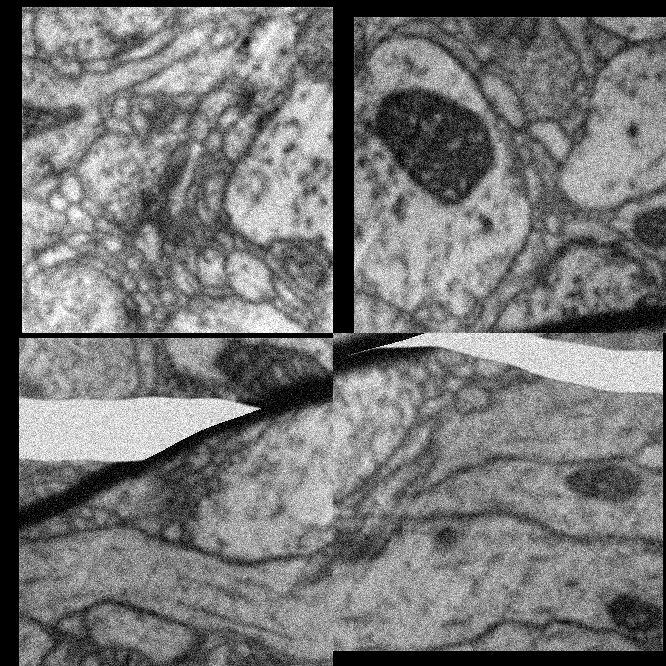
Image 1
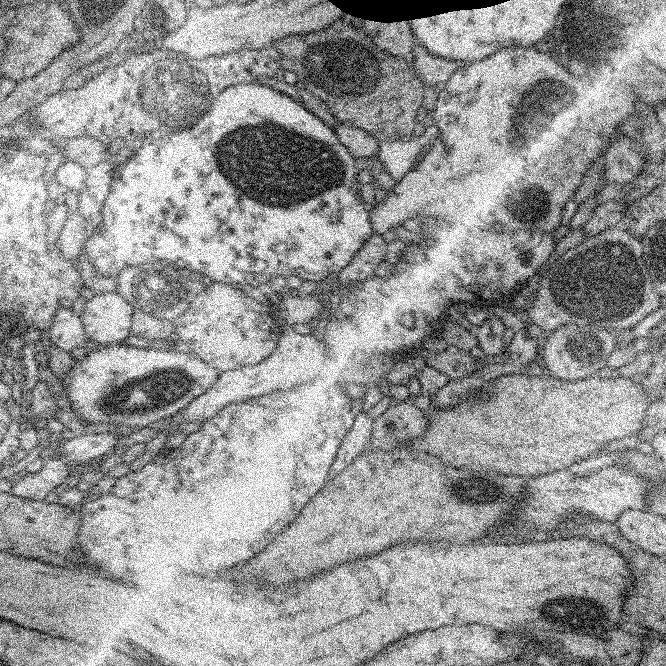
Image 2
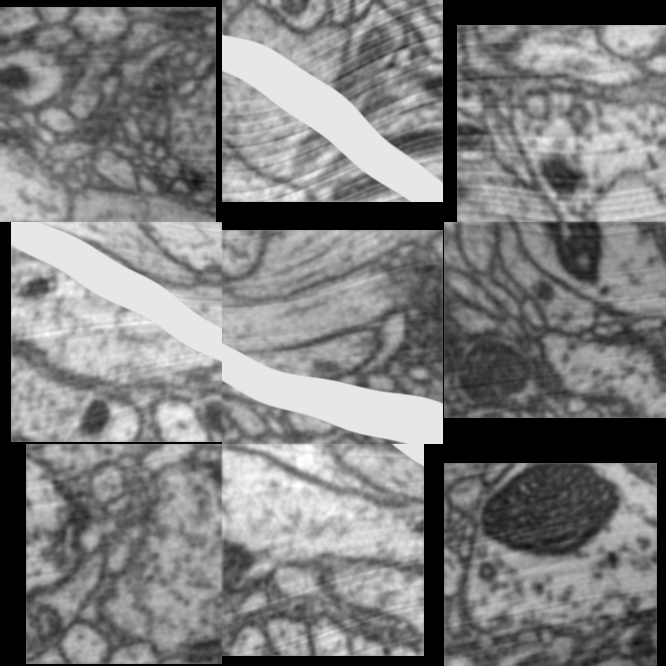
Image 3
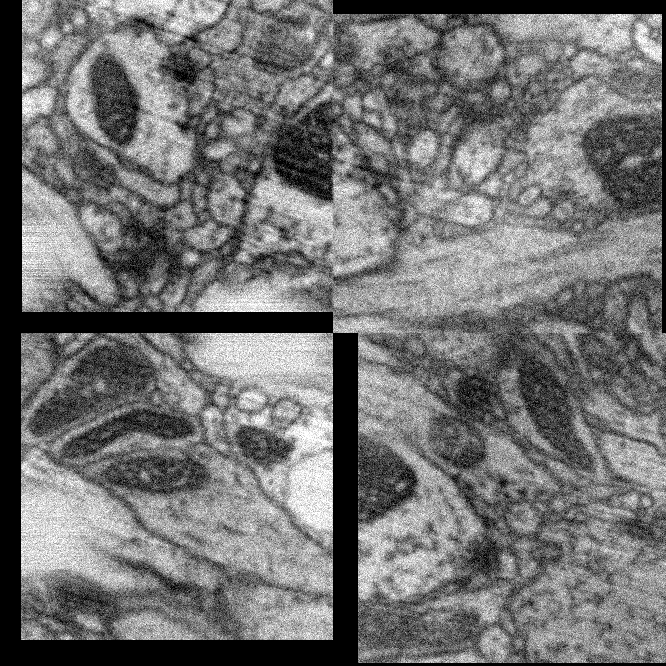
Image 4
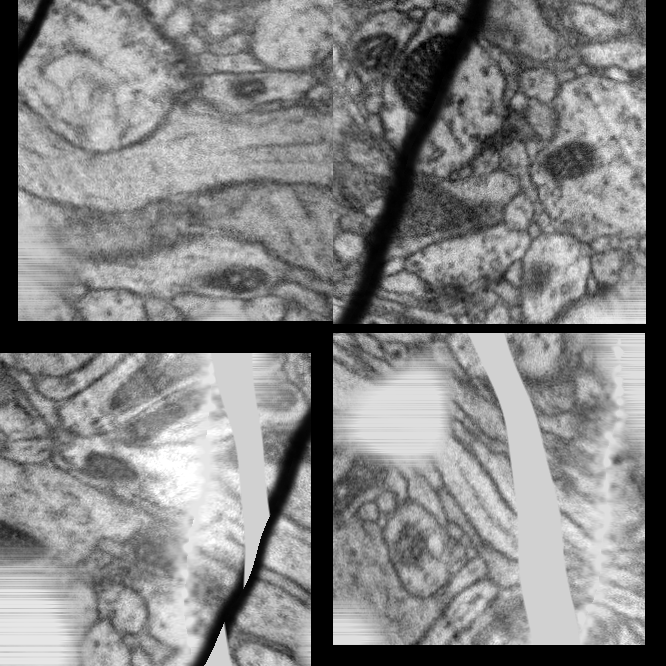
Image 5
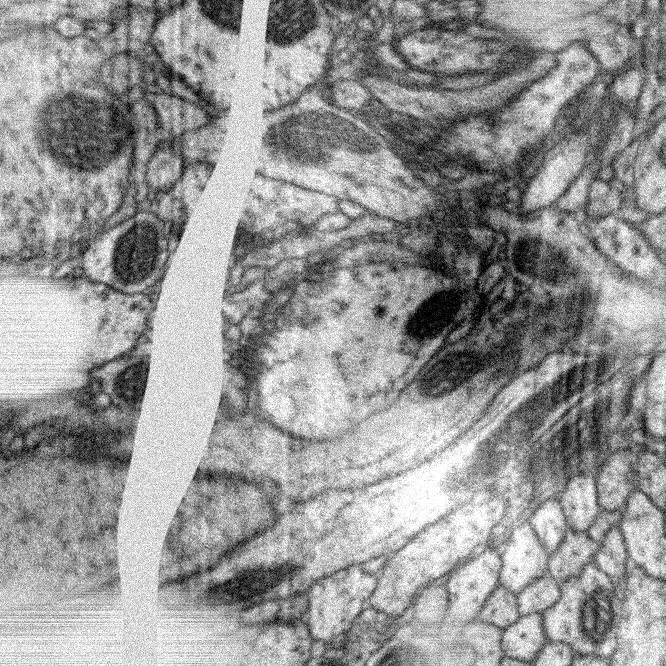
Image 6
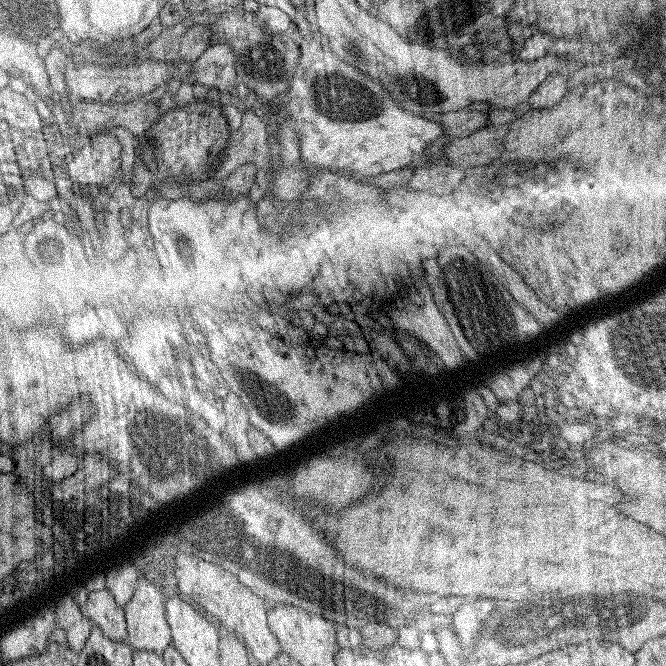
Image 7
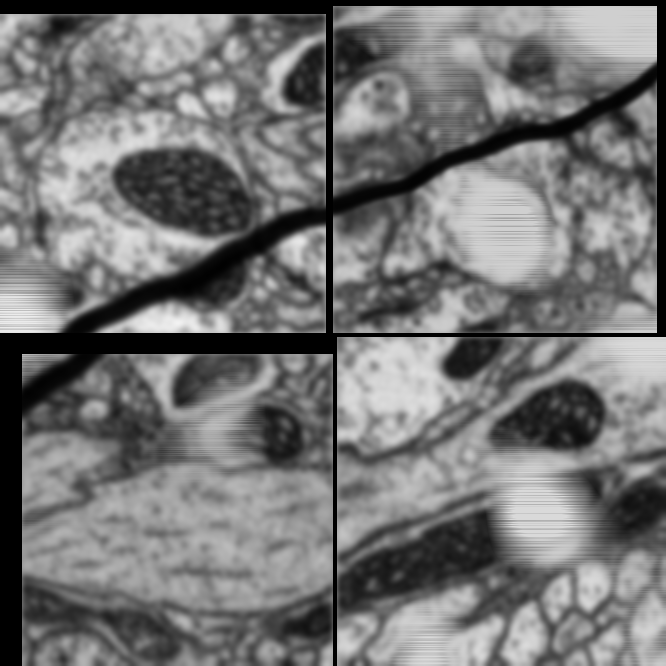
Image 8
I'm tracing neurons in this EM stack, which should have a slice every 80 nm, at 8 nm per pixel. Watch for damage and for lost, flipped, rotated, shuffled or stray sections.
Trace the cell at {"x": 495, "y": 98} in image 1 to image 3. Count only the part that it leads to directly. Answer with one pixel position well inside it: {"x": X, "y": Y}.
{"x": 465, "y": 494}

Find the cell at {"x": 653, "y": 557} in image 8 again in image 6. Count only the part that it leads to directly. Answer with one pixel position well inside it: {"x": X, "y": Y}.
{"x": 618, "y": 475}

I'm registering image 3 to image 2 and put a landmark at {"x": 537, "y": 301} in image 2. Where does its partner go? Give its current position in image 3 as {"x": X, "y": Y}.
{"x": 546, "y": 395}

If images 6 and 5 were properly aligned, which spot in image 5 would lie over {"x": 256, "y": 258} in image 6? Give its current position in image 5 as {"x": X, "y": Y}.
{"x": 463, "y": 310}

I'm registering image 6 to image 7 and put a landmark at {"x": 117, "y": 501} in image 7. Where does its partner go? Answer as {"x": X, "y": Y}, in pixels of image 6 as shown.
{"x": 579, "y": 375}

